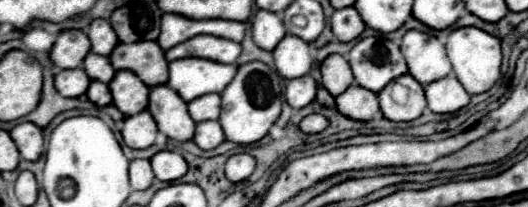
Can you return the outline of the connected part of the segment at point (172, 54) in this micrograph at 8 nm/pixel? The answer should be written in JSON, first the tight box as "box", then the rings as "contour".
{"box":[165,37,241,63],"contour":[[[193,37],[181,45],[175,45],[173,49],[165,51],[167,61],[185,59],[185,57],[203,57],[219,63],[235,63],[235,59],[241,55],[241,45],[235,41],[225,41],[221,37]]]}

